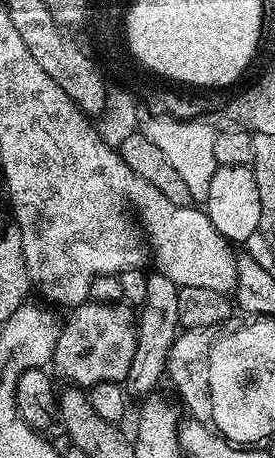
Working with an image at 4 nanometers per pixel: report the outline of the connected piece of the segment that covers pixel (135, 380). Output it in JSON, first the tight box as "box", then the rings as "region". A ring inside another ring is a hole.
{"box":[125,273,181,397],"region":[[[158,273],[147,275],[145,301],[137,315],[137,334],[135,336],[135,356],[129,365],[125,387],[132,396],[146,397],[156,390],[159,382],[164,382],[169,349],[181,328],[177,317],[177,293],[179,288],[169,277]]]}

